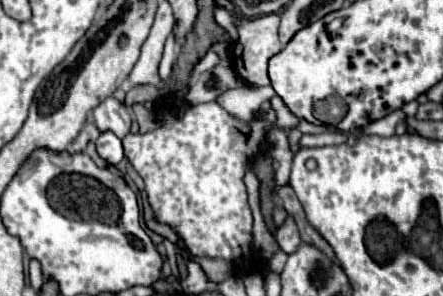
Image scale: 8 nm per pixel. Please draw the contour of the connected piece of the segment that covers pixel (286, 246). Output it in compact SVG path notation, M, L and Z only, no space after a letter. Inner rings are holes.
M293 218L285 220L285 224L281 228L277 228L277 244L283 252L289 252L289 254L293 254L297 250L297 244L301 244Z

